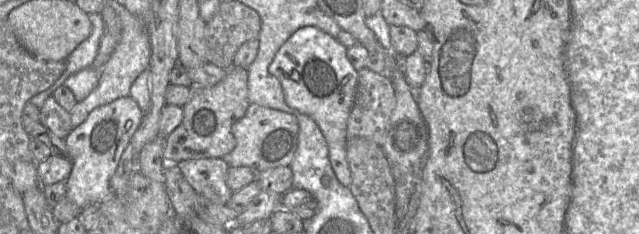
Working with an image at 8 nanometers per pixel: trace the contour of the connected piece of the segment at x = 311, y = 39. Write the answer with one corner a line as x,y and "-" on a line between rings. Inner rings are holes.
303,27
280,47
268,70
281,82
287,105
310,116
319,125
328,145
333,171
339,182
349,187
347,122
355,98
358,71
347,57
347,48
319,28

